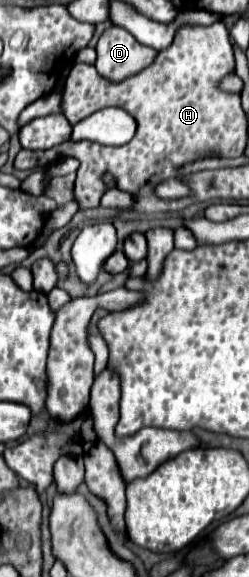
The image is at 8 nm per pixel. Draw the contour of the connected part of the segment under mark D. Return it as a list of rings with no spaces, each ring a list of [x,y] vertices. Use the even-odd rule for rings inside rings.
[[[115,25],[103,31],[95,49],[95,67],[103,77],[111,81],[121,81],[139,73],[151,65],[157,55],[155,49],[141,45],[127,30]]]

